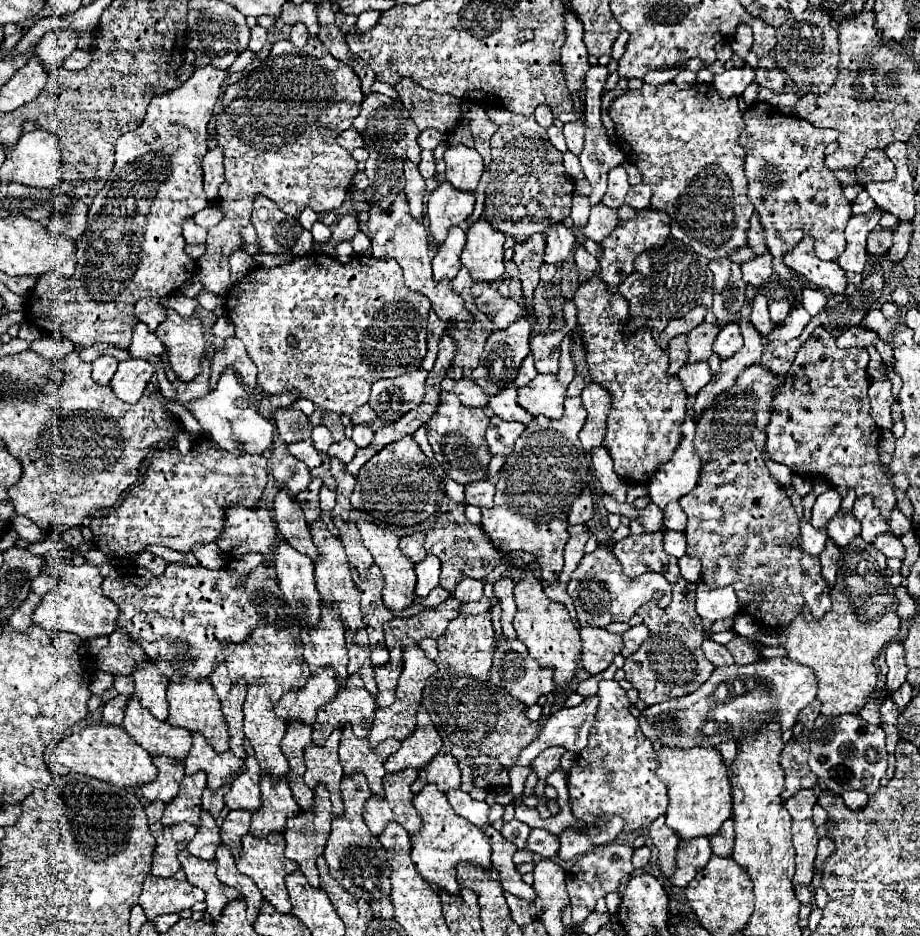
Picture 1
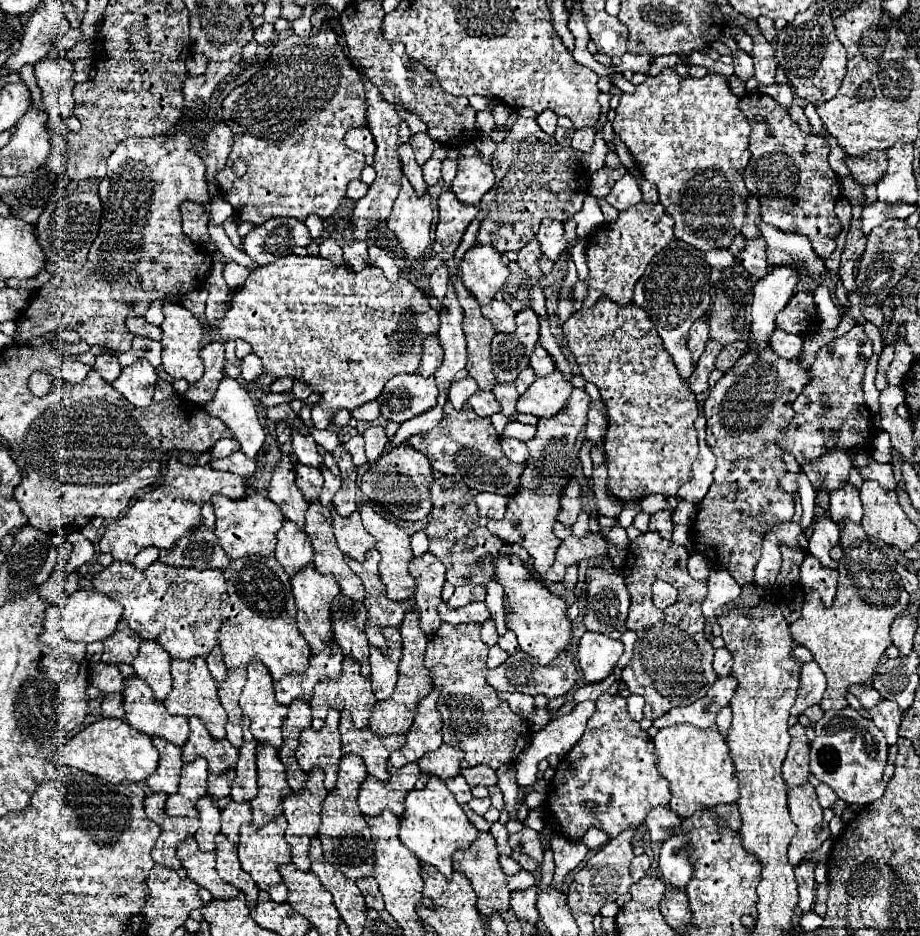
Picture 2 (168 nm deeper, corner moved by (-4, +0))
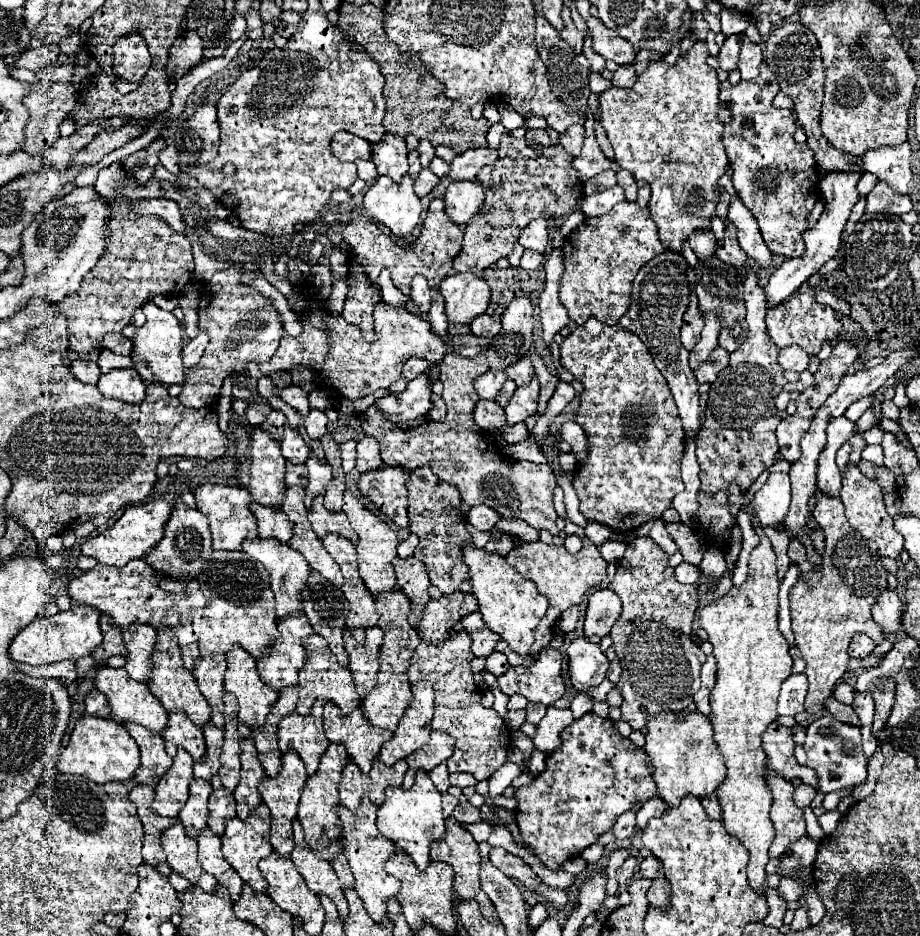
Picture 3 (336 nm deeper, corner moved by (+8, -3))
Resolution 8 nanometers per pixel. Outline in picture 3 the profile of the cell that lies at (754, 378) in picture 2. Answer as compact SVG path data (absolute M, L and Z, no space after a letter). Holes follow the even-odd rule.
M756 272L744 280L744 300L746 300L746 322L748 336L738 350L730 354L730 364L710 384L708 404L702 418L702 428L696 436L696 456L700 464L700 492L698 492L698 526L696 530L706 538L720 538L724 532L734 528L734 518L728 504L730 484L738 484L746 492L756 478L776 462L776 426L780 424L774 400L780 392L806 390L814 376L810 374L788 374L776 364L778 346L766 336L766 300L760 292Z

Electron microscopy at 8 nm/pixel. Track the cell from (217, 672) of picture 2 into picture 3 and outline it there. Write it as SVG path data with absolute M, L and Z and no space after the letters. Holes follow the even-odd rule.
M188 644L186 648L182 648L182 662L184 662L184 668L188 668L192 672L194 668L194 662L200 658L200 652L198 652L198 644Z

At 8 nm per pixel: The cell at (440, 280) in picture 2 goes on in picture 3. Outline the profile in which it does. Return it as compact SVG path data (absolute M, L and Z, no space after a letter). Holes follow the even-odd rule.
M414 276L412 280L412 292L410 292L410 298L414 300L414 304L418 306L420 312L428 312L430 308L430 302L432 302L432 290L428 286L428 280L424 276Z

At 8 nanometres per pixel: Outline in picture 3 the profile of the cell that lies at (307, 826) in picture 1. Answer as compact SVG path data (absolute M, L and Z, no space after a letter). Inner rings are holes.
M286 752L282 756L282 772L276 778L264 778L258 786L260 796L264 800L264 804L270 808L272 812L272 830L270 830L270 844L274 846L274 850L282 856L282 858L290 858L292 848L294 848L294 840L292 840L292 822L296 818L298 812L298 802L302 796L302 788L308 780L306 774L306 766L300 760L300 756L296 756L296 752Z

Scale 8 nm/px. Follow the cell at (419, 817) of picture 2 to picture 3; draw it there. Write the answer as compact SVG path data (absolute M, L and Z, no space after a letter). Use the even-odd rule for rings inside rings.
M426 772L416 774L416 782L410 790L388 788L384 804L378 808L378 830L390 838L396 846L412 856L416 868L426 870L430 864L430 846L446 834L446 822L442 816L442 794L432 784Z

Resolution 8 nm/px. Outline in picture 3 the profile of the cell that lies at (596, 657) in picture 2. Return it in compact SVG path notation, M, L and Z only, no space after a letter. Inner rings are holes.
M580 636L570 642L566 654L570 660L568 674L576 690L588 690L606 678L608 658L598 644Z

